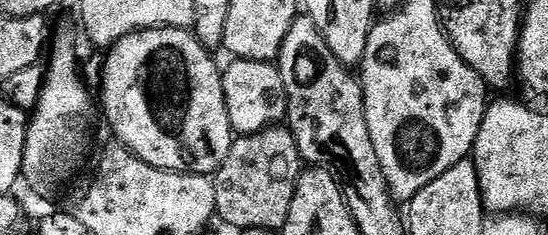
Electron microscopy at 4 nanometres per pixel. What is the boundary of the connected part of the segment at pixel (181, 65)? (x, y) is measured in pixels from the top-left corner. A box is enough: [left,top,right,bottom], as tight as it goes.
[101,29,233,175]

